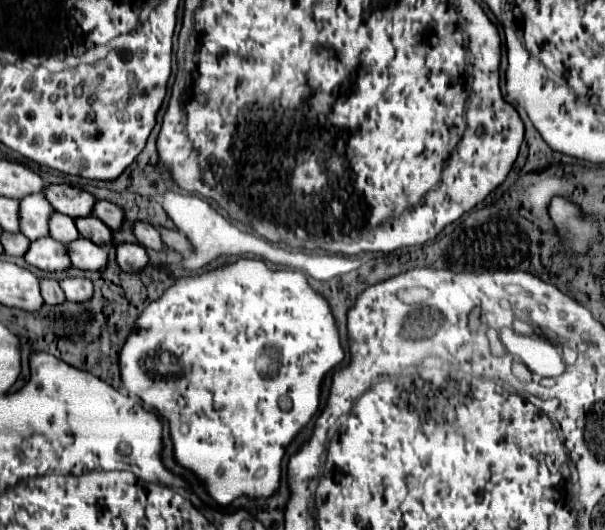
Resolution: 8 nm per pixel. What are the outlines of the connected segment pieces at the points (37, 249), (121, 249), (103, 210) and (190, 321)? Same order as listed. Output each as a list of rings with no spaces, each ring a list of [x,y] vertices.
[[[40,238],[38,242],[32,242],[24,260],[46,272],[62,272],[72,266],[66,246],[54,238]]]
[[[120,244],[116,248],[116,260],[124,272],[142,272],[148,264],[148,252],[140,244]]]
[[[98,200],[98,206],[94,206],[94,216],[106,222],[106,226],[110,226],[112,230],[120,230],[124,222],[124,210],[106,200]]]
[[[240,258],[234,264],[222,266],[218,270],[180,278],[174,286],[170,286],[156,302],[152,302],[136,320],[122,352],[120,352],[120,374],[128,392],[136,394],[146,408],[154,408],[156,414],[162,414],[170,422],[170,434],[174,442],[176,462],[188,470],[192,470],[204,484],[208,494],[220,504],[228,506],[238,496],[262,498],[272,496],[280,484],[280,462],[286,446],[292,438],[304,428],[304,424],[319,410],[320,384],[324,376],[344,360],[344,350],[340,346],[338,328],[326,300],[308,286],[304,274],[296,270],[270,270],[258,258]]]

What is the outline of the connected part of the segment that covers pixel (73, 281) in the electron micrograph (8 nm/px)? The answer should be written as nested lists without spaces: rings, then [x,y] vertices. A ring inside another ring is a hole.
[[[64,278],[60,286],[70,302],[88,302],[94,294],[92,282],[88,278]]]

